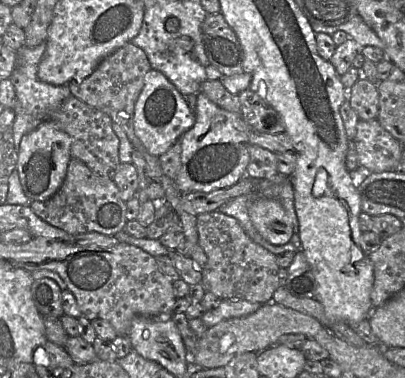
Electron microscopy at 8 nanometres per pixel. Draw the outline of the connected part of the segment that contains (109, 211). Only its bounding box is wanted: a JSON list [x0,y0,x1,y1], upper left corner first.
[29,158,126,236]

